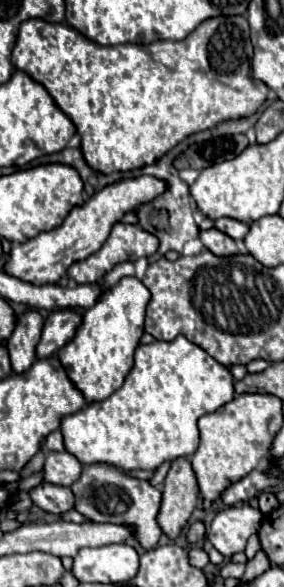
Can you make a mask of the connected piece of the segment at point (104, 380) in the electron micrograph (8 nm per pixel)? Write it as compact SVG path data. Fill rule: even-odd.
M123 278L83 314L83 322L77 328L75 338L57 352L57 360L87 404L109 398L121 388L125 376L133 368L133 352L143 334L143 316L149 296L149 290L137 278Z

